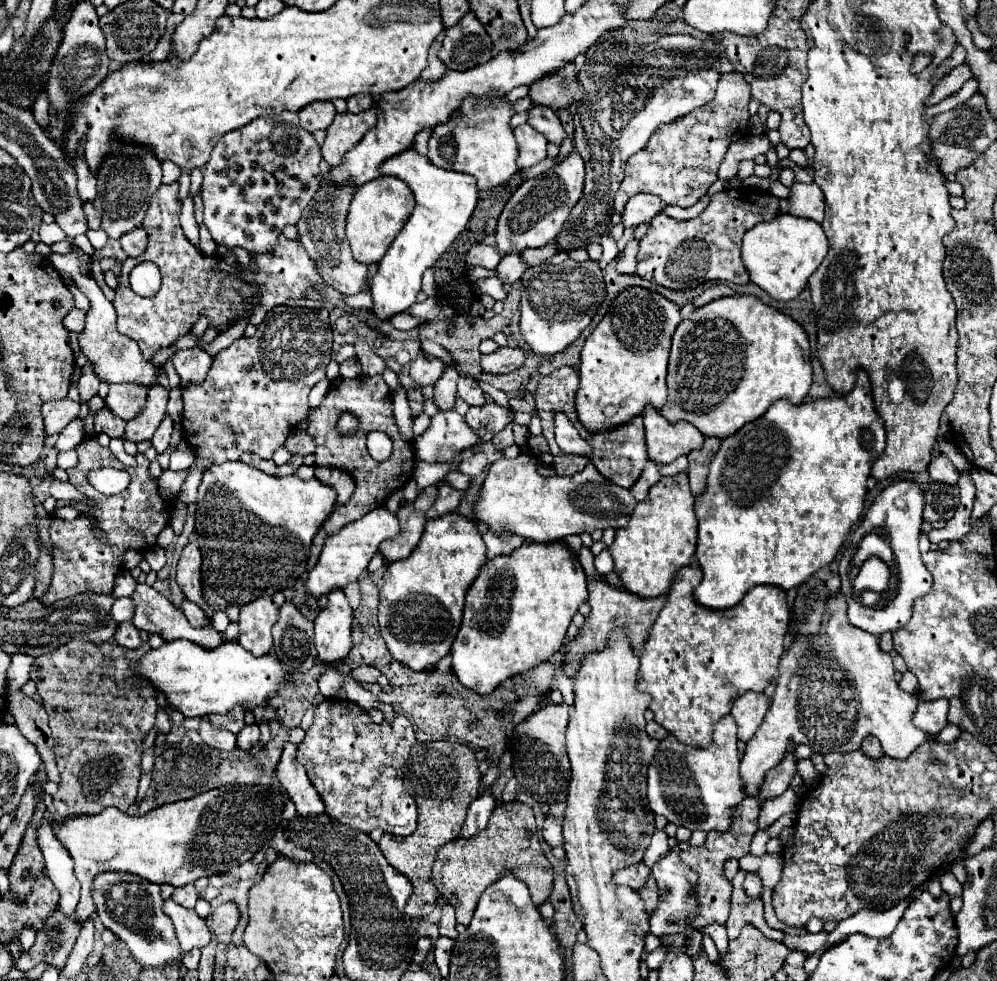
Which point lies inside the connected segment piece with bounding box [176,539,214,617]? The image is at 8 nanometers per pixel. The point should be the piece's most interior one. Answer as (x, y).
(188, 571)

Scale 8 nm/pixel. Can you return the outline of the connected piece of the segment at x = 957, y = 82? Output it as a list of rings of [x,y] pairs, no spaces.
[[[966,63],[954,67],[954,69],[948,73],[948,77],[942,79],[942,81],[934,87],[932,95],[926,99],[926,105],[936,105],[936,103],[940,103],[944,97],[960,91],[962,83],[968,81],[970,77],[972,77],[972,71],[966,67]]]

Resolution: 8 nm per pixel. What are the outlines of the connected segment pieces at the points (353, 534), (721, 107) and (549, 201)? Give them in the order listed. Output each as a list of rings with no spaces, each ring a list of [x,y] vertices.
[[[380,507],[380,509],[374,509],[372,513],[364,515],[362,519],[342,527],[336,535],[330,535],[324,543],[324,549],[320,553],[320,559],[318,563],[308,571],[308,581],[304,583],[308,593],[316,599],[320,599],[322,595],[330,593],[332,589],[344,589],[348,583],[352,581],[358,581],[358,577],[366,571],[372,555],[376,553],[378,545],[384,541],[384,539],[390,539],[398,533],[398,521],[396,521],[396,515],[386,511],[386,507]]]
[[[722,73],[712,103],[700,107],[698,113],[688,113],[672,123],[660,125],[650,137],[648,145],[628,159],[624,171],[626,177],[614,197],[616,211],[622,211],[624,203],[636,193],[652,193],[658,195],[666,205],[680,207],[692,207],[700,197],[704,197],[708,187],[716,181],[716,171],[728,145],[746,137],[750,117],[746,107],[750,99],[750,85],[742,73]]]
[[[572,151],[564,161],[554,165],[540,177],[524,181],[508,199],[498,217],[496,225],[498,251],[502,255],[508,255],[508,253],[520,253],[526,247],[544,247],[552,243],[560,227],[564,225],[572,205],[576,205],[576,201],[580,199],[582,187],[584,187],[584,161],[576,151]]]

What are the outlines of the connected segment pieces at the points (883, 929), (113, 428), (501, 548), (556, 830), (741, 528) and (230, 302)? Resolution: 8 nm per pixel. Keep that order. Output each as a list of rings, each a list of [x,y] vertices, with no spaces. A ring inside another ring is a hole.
[[[910,897],[902,899],[892,909],[886,909],[886,911],[868,911],[868,909],[864,909],[864,911],[852,915],[852,917],[840,921],[838,927],[828,935],[826,947],[832,947],[832,945],[840,943],[840,941],[844,941],[844,937],[854,935],[854,933],[864,933],[868,937],[878,937],[878,939],[888,937],[896,929],[898,921],[904,915],[908,905],[910,905]]]
[[[102,407],[94,413],[96,433],[108,433],[110,437],[124,437],[124,419],[114,415],[108,407]]]
[[[484,533],[484,543],[486,543],[486,557],[494,559],[496,555],[502,553],[512,553],[516,547],[520,547],[520,543],[524,543],[522,537],[496,537],[494,533]]]
[[[548,813],[546,815],[546,821],[544,821],[544,827],[542,827],[542,835],[546,839],[546,843],[550,847],[558,847],[564,843],[564,837],[562,837],[562,817],[556,817],[554,813]]]
[[[858,369],[856,385],[844,397],[810,399],[800,405],[778,399],[762,417],[722,439],[710,465],[706,491],[696,499],[696,559],[704,573],[702,583],[694,591],[696,601],[704,607],[728,609],[740,603],[754,585],[766,583],[788,591],[828,565],[862,515],[866,481],[884,445],[884,421],[874,409],[870,381],[864,369]]]
[[[174,181],[170,185],[160,185],[154,193],[142,223],[148,233],[148,247],[140,257],[128,257],[122,261],[120,285],[114,299],[120,333],[132,337],[140,345],[146,361],[156,351],[170,347],[178,337],[188,335],[200,317],[208,317],[210,327],[220,331],[226,331],[240,319],[260,325],[272,307],[286,303],[288,299],[302,299],[308,291],[314,291],[316,285],[324,283],[314,261],[306,255],[304,245],[284,235],[278,237],[272,251],[252,255],[250,267],[228,263],[218,255],[204,255],[198,245],[192,245],[186,239],[180,227],[182,201],[178,199],[178,187],[178,181]],[[142,261],[156,263],[162,273],[162,287],[150,299],[136,295],[128,283],[130,271]],[[252,299],[260,299],[260,303],[252,303]]]

